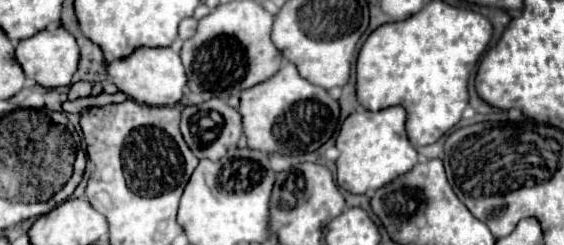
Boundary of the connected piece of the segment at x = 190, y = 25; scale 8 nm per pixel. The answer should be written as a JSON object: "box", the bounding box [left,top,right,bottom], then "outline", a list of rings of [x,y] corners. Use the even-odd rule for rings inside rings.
{"box":[179,17,197,41],"outline":[[[193,17],[183,19],[179,23],[179,37],[185,41],[185,39],[189,39],[195,33],[195,29],[197,29],[197,19],[193,19]]]}

